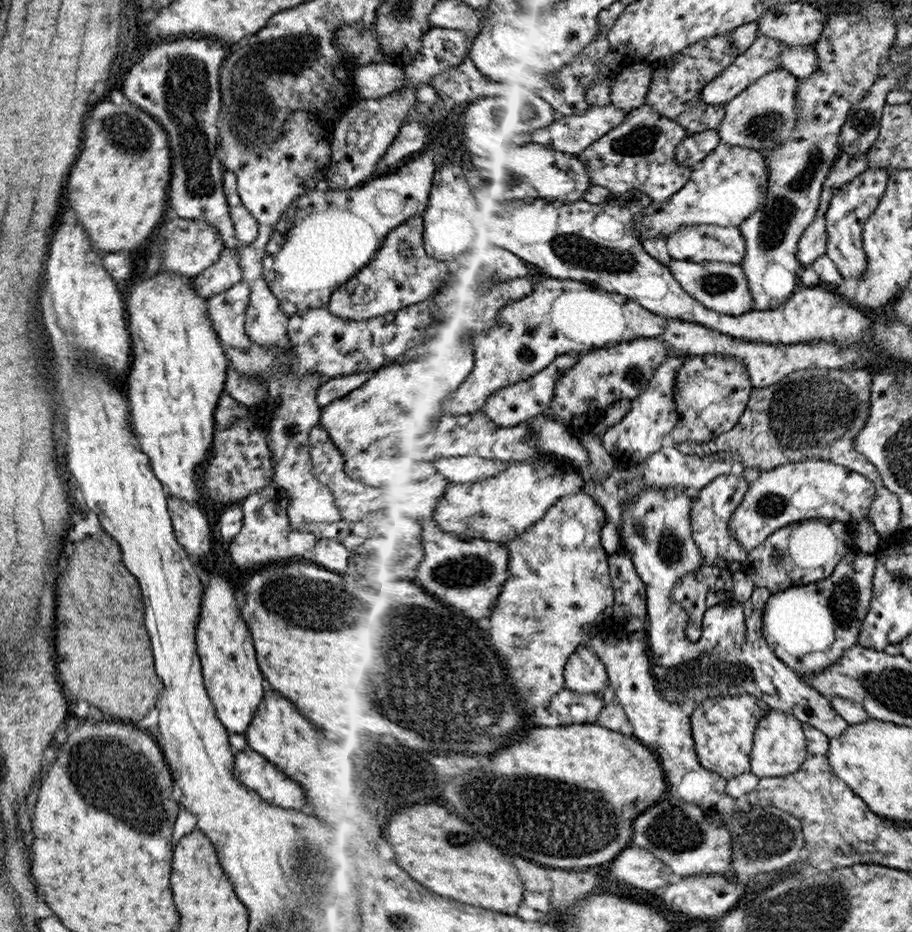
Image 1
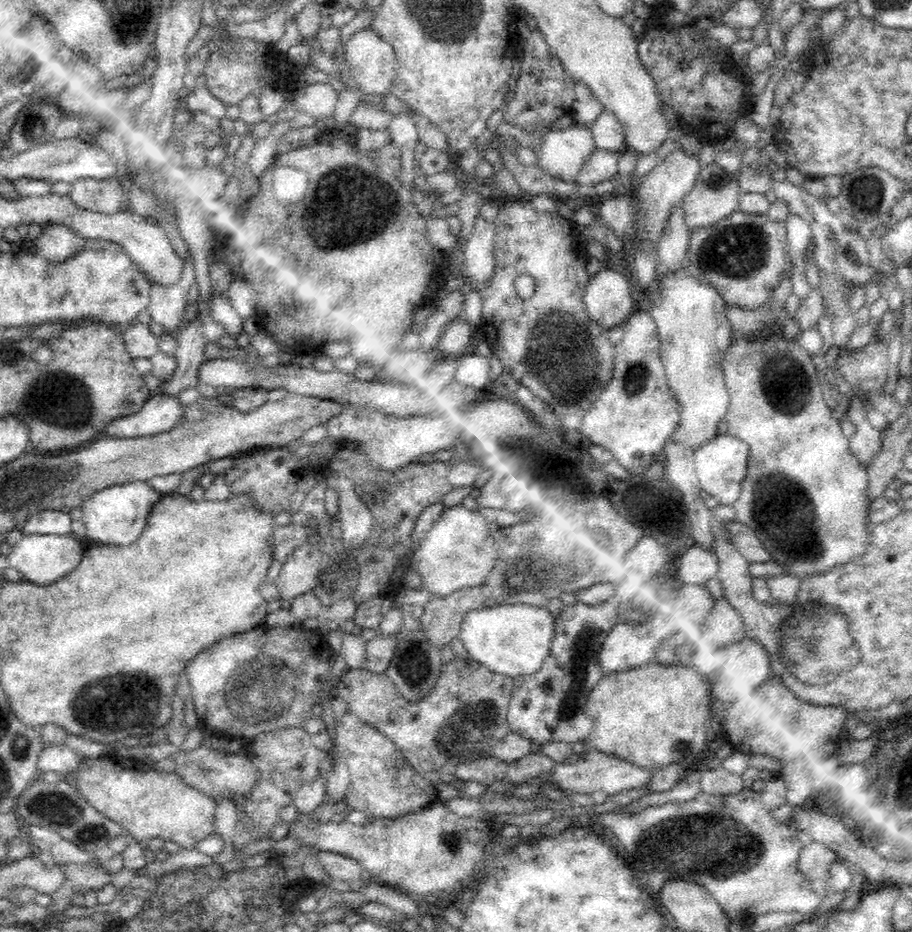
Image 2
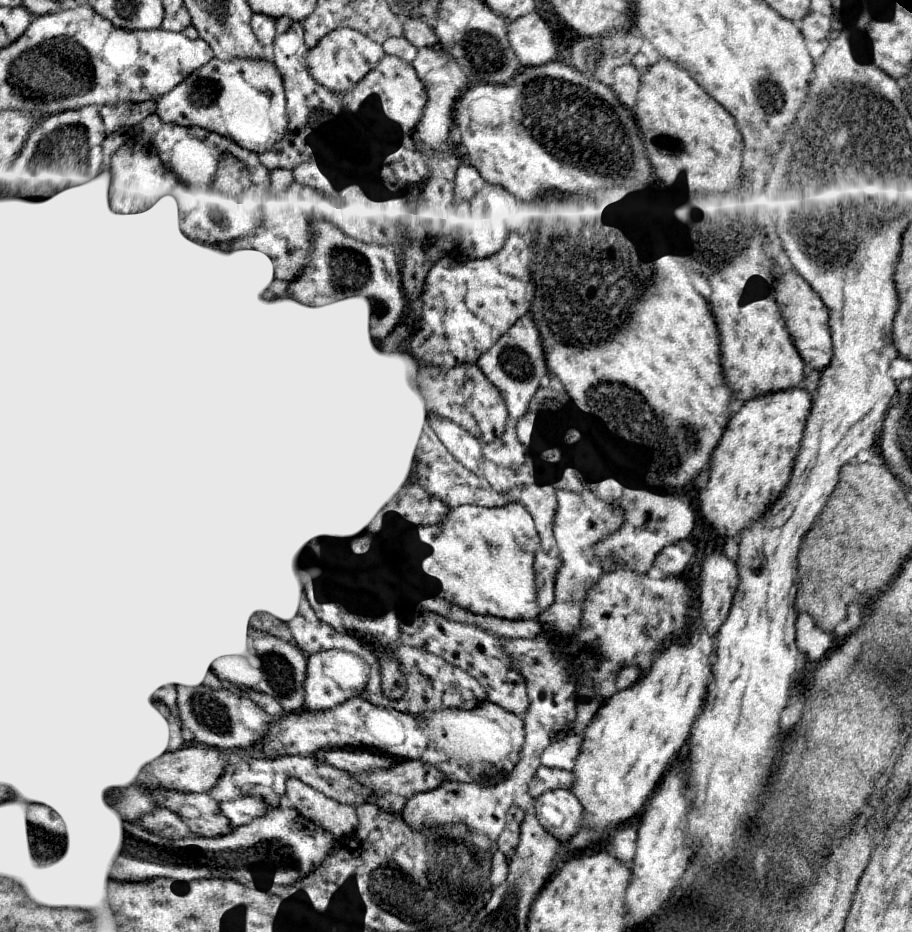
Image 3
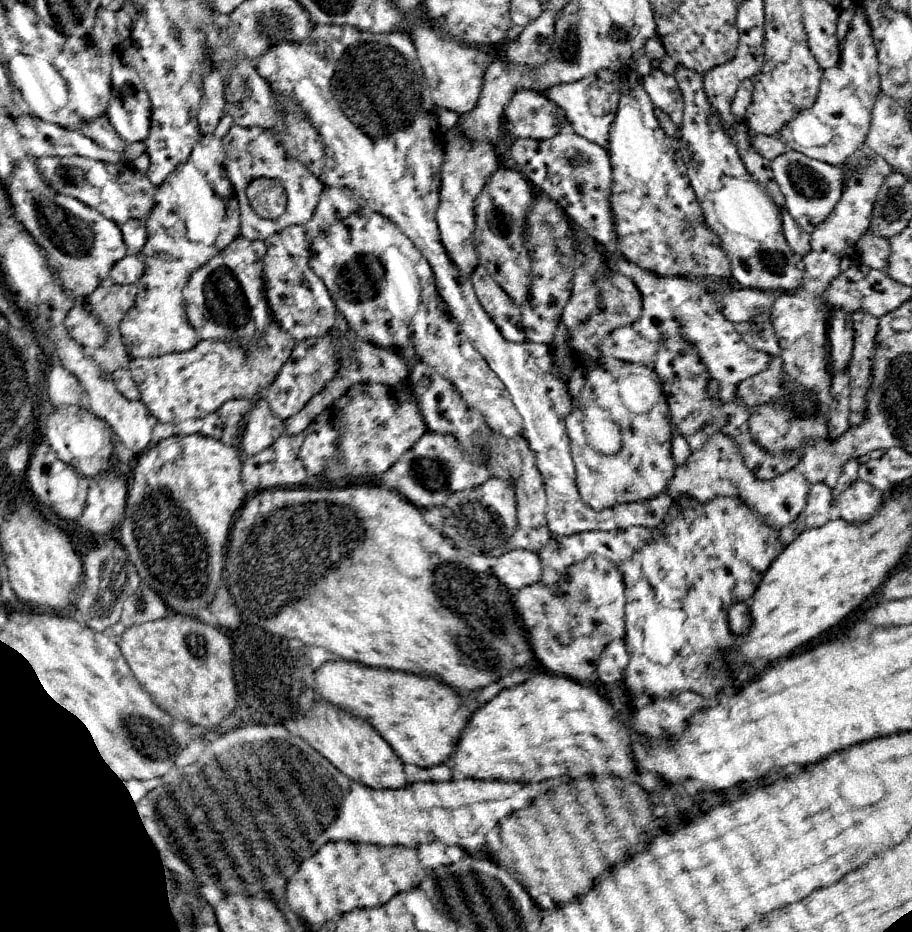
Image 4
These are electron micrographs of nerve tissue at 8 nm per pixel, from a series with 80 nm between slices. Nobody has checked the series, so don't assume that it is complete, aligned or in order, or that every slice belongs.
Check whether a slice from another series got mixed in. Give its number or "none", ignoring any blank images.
2

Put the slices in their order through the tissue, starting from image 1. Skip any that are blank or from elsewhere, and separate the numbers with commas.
1, 3, 4

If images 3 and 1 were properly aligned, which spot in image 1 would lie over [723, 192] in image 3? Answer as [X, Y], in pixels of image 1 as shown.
[389, 824]

